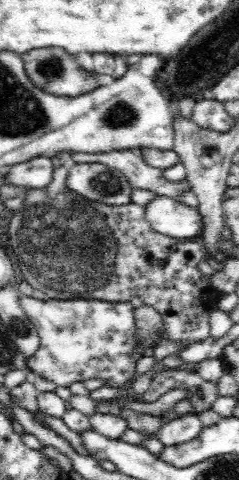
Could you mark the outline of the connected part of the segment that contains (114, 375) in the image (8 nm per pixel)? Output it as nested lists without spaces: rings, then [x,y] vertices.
[[[21,296],[21,308],[34,324],[40,337],[39,349],[27,360],[27,368],[53,382],[56,387],[69,388],[74,382],[100,379],[110,388],[128,389],[133,386],[136,361],[132,350],[136,348],[137,327],[135,309],[131,303],[108,303],[102,300],[36,300]]]

